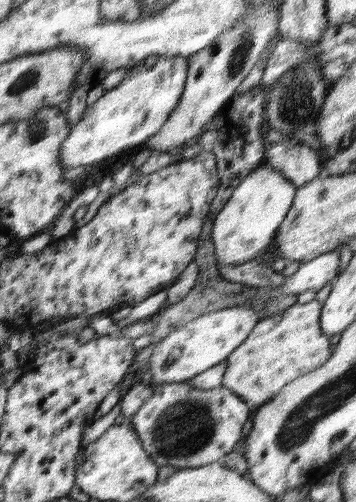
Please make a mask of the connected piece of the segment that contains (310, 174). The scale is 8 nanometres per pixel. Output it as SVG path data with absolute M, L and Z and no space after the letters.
M284 141L278 144L267 143L262 164L270 165L270 168L278 170L284 178L288 179L290 183L294 183L297 189L300 189L300 187L321 176L320 167L323 165L323 161L319 159L316 150L313 150L312 147L304 146L301 143Z

